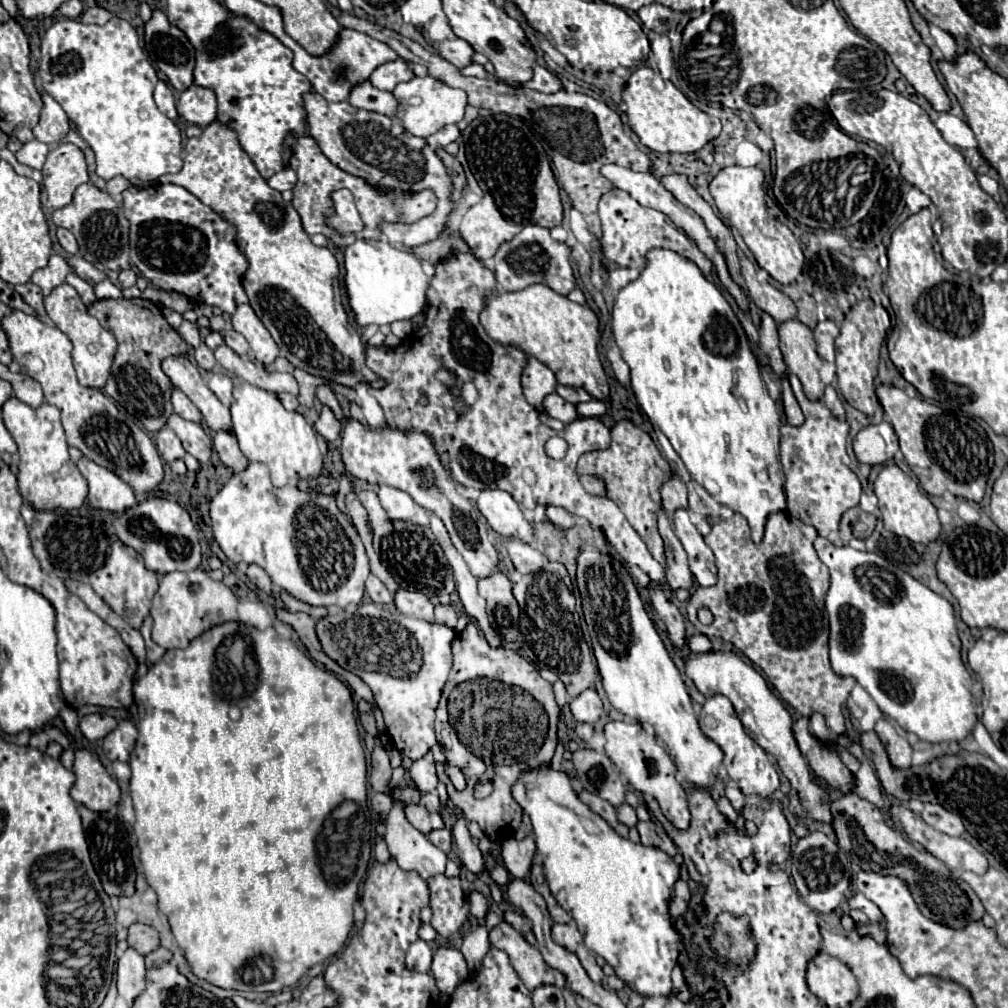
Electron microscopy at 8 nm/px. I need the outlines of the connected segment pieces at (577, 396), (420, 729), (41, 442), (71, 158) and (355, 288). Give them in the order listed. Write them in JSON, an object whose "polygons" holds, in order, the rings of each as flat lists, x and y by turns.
{"polygons":[[[558,385,558,395,562,399,566,399,568,403,582,403,582,401,590,401,592,397,584,391,584,389,576,389,576,387,566,387,566,385]],[[362,603,352,609,346,609,340,615,328,615,320,619,320,623,316,625,316,633,324,653,330,659,334,659,340,667,358,675,372,689,396,749,410,759,420,759,426,751,430,751,436,743,434,711,440,703,442,689,452,669,452,639,456,635,454,629,448,629,438,623,430,625,426,621,402,615,398,611,386,611,376,603]],[[10,397,2,405,2,417,6,429,18,445,18,487,24,501,34,509,80,509,88,495,88,483,84,481,76,463,68,455,66,437,60,423,60,411,48,403,42,403,40,407,32,409,16,397]],[[60,143,48,153,42,175,46,185,46,207,50,211,66,207,76,187,90,181,84,153,72,143]],[[358,239,356,243,346,247,344,267,350,307,360,327,372,323,386,325,400,319,412,319,424,311,430,277,422,271,422,265,414,255,396,249,386,241,374,239,372,243,366,239]]]}

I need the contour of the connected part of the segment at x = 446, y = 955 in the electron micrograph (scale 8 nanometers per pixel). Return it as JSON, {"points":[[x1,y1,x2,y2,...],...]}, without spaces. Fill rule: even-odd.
{"points":[[440,947,434,953,432,961,432,973,436,977,436,985,442,993,442,997,448,997,454,993,454,989,464,981,458,973,458,969,468,969,464,955,458,949,450,947]]}

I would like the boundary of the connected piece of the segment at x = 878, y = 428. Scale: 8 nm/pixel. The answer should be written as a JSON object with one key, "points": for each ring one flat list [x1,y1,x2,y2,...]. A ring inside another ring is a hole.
{"points":[[887,422,864,427,852,439,852,447,856,459,866,465,882,465,890,461,899,450,894,429]]}

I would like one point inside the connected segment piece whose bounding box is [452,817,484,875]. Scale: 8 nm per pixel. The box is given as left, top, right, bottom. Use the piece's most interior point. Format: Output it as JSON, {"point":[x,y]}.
{"point":[468,851]}

